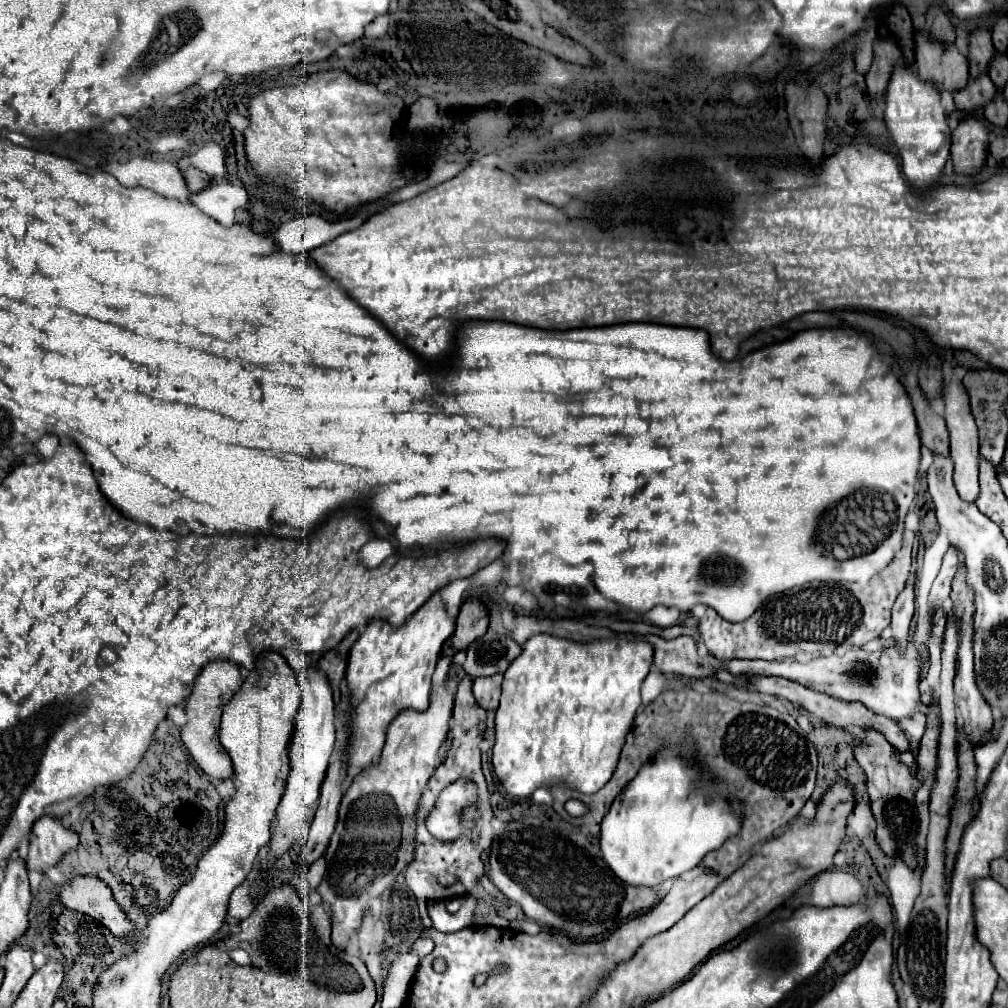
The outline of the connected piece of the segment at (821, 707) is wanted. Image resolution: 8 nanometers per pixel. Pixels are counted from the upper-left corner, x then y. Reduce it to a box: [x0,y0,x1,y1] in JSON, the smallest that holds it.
[752,676,910,752]

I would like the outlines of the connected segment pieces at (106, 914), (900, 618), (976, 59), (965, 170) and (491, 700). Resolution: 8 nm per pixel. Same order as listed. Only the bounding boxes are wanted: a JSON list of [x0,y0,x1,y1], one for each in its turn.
[[60,876,134,940],[892,586,914,652],[970,28,996,78],[952,118,988,174],[472,674,502,710]]

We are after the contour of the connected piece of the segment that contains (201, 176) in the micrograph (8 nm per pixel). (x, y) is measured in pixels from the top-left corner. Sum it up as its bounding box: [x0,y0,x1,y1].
[182,166,210,192]

